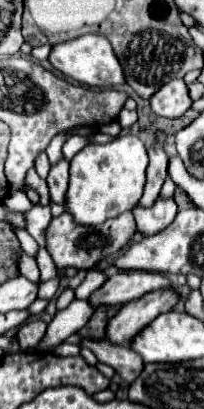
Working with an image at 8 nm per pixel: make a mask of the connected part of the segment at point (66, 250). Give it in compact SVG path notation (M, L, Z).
M64 212L52 218L52 222L46 228L46 250L50 252L58 268L74 266L78 270L88 270L100 260L100 256L110 258L120 254L134 234L136 234L136 224L134 224L132 212L124 212L118 218L106 220L104 224L98 224L98 226L78 226L72 220L72 216Z

